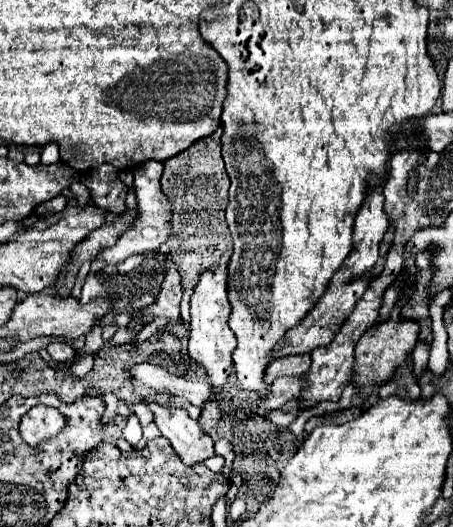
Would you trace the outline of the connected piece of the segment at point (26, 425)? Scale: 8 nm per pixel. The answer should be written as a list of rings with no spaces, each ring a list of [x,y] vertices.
[[[33,407],[19,425],[19,435],[21,439],[31,445],[37,447],[41,441],[55,437],[57,433],[61,433],[61,429],[67,425],[65,417],[59,413],[59,409],[55,407]]]

